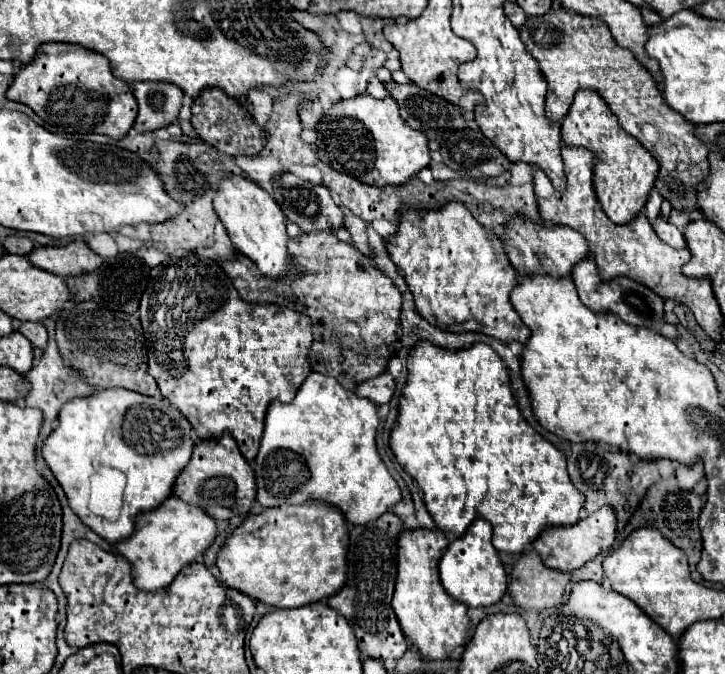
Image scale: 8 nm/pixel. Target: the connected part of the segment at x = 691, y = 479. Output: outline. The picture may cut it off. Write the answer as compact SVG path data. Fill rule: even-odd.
M697 464L695 468L677 466L675 478L677 478L677 484L679 484L681 490L691 490L703 478L703 466L701 464Z

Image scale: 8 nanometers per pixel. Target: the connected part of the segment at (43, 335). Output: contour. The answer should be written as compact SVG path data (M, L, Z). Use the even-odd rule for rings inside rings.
M25 322L25 324L15 324L15 328L19 332L23 332L33 346L37 348L45 348L47 346L47 328L41 322Z

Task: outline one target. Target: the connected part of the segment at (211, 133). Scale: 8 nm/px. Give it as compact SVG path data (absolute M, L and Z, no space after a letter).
M217 88L209 92L201 92L201 96L191 106L191 124L201 140L215 146L219 152L229 156L255 156L261 152L265 144L265 132L255 124L255 120L247 114L245 108L239 106L237 100L229 100L223 92L217 92Z

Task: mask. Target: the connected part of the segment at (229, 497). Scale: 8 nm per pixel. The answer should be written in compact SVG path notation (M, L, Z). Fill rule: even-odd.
M223 434L219 440L203 440L195 444L191 462L179 474L179 480L173 486L173 494L193 506L203 508L215 520L229 520L251 510L257 496L257 484L255 474L237 448L233 436Z

